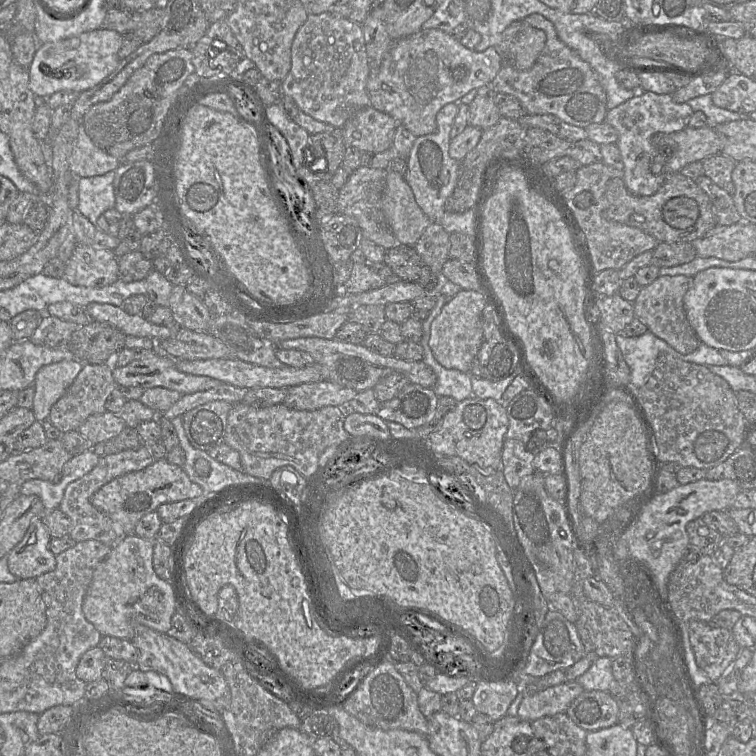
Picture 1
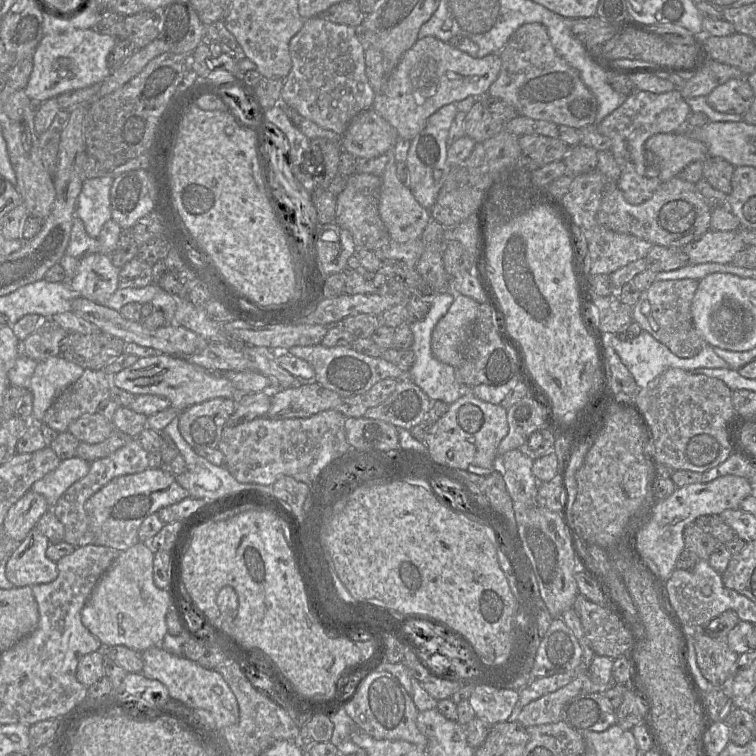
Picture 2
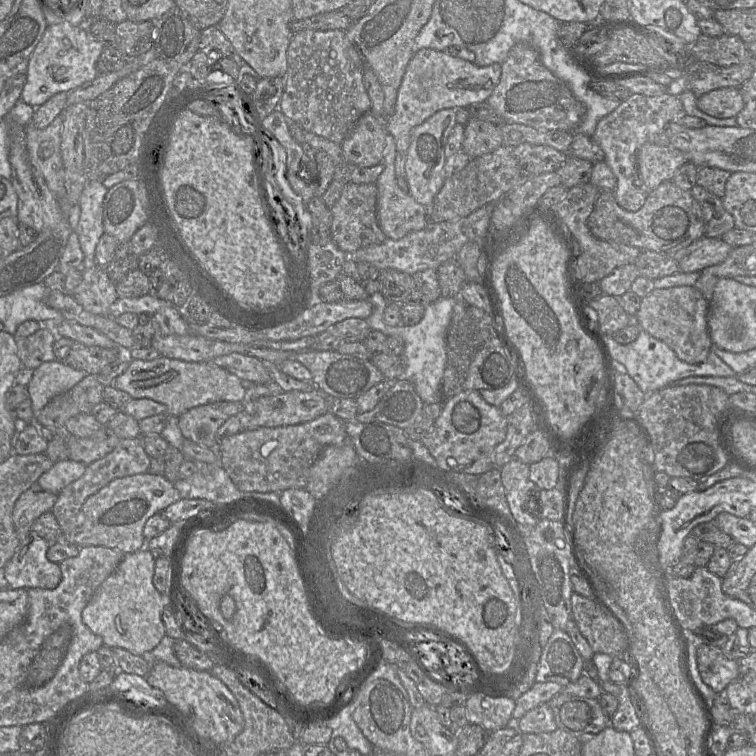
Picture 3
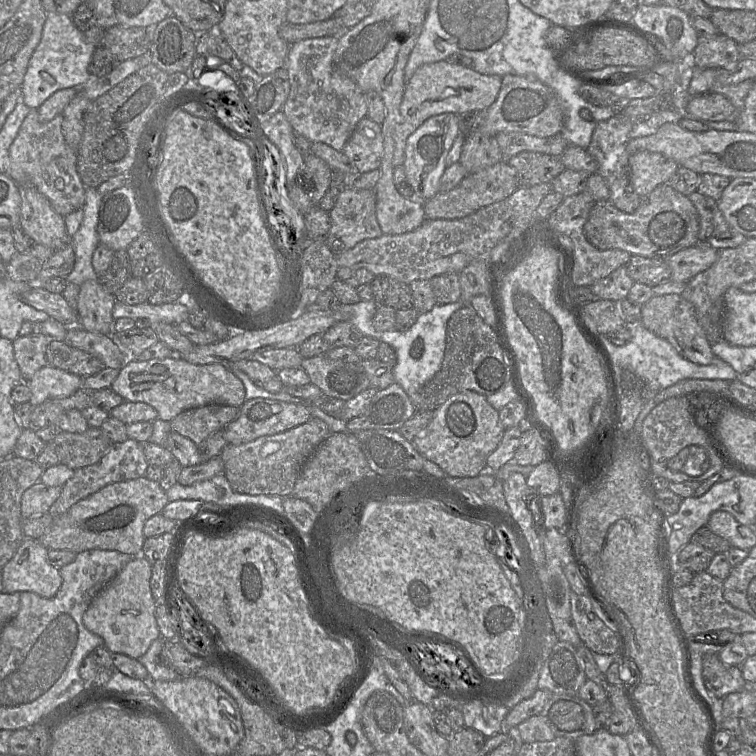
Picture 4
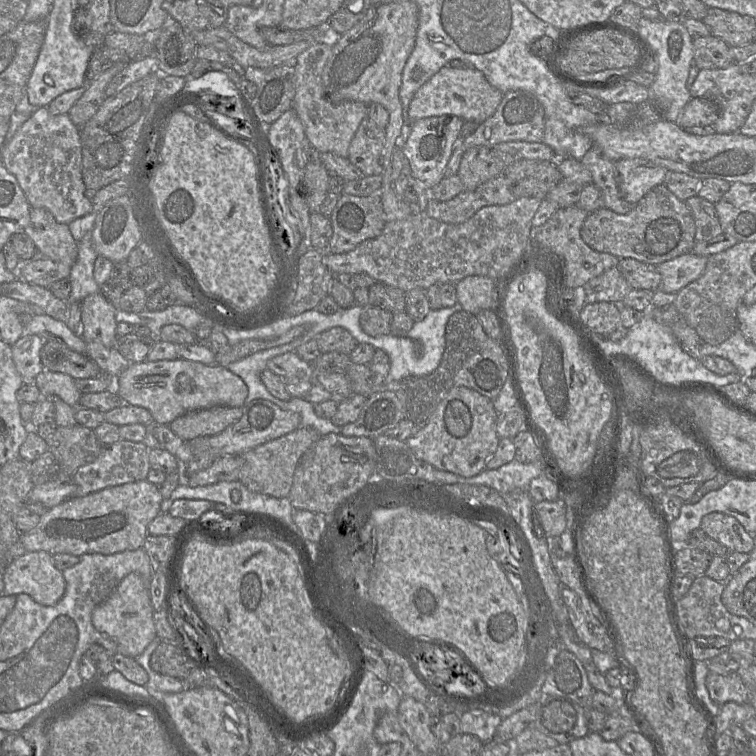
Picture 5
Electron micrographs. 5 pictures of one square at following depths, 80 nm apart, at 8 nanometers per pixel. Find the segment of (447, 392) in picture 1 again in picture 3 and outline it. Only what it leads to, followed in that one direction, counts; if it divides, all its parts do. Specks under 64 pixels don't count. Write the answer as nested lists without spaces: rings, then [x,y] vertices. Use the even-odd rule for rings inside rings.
[[[379,292],[368,296],[372,304],[372,313],[366,319],[372,330],[388,336],[398,336],[404,341],[405,371],[402,378],[410,382],[424,404],[437,403],[445,400],[442,394],[442,378],[447,365],[447,333],[452,320],[453,308],[457,298],[440,297],[425,306],[423,318],[416,325],[388,326],[383,320],[387,301]]]

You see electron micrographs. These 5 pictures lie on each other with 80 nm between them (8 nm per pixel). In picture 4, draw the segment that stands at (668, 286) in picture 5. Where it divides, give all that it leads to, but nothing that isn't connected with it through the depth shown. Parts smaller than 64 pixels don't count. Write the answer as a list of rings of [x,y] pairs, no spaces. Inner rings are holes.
[[[707,243],[683,249],[667,258],[671,269],[670,279],[675,282],[688,282],[697,274],[711,267],[717,260],[719,250]]]

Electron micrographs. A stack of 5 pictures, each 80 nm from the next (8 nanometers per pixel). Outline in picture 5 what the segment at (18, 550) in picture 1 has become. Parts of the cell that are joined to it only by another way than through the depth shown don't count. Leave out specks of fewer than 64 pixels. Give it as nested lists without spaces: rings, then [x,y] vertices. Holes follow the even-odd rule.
[[[46,551],[27,552],[15,558],[3,571],[4,590],[1,595],[28,594],[44,606],[53,606],[63,597],[66,581],[62,571],[53,563],[52,555]]]

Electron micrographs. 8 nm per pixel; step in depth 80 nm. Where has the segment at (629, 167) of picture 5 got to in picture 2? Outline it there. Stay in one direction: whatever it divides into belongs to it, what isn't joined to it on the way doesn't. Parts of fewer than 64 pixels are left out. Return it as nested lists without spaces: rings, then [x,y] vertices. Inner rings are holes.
[[[681,132],[653,135],[646,141],[645,149],[659,158],[658,178],[661,182],[679,176],[687,165],[708,156],[706,144]]]

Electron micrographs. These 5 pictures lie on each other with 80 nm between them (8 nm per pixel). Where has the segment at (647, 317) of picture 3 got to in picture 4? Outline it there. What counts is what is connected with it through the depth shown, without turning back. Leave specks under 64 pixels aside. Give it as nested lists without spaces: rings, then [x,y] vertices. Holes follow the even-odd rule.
[[[679,294],[653,296],[642,305],[640,322],[656,336],[667,340],[682,357],[695,364],[709,365],[715,359],[712,344],[698,323],[694,307]]]

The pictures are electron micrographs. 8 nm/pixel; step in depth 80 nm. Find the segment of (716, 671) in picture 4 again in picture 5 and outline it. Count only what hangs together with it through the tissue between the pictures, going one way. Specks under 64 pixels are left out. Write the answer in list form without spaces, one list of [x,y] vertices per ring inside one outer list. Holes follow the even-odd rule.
[[[712,671],[706,676],[706,687],[711,699],[719,705],[726,702],[749,703],[750,692],[738,672],[725,675]]]

